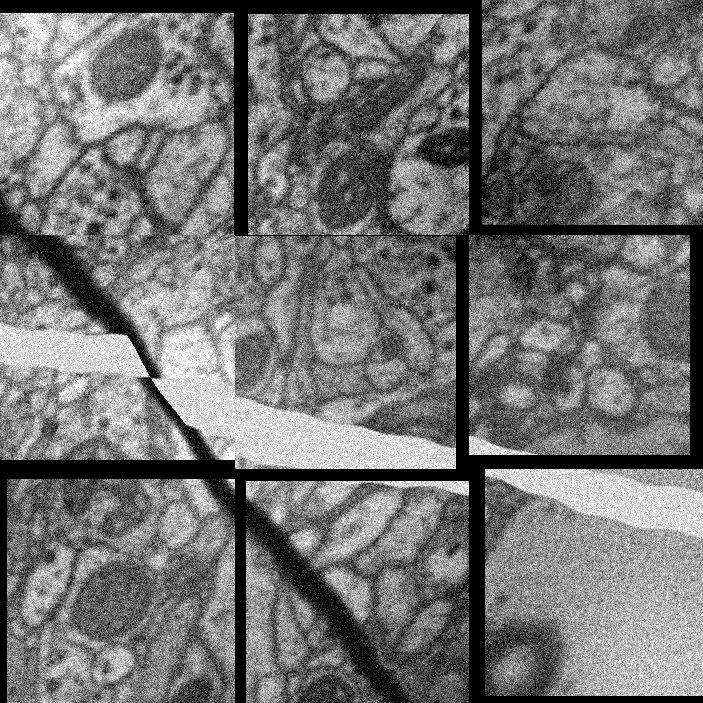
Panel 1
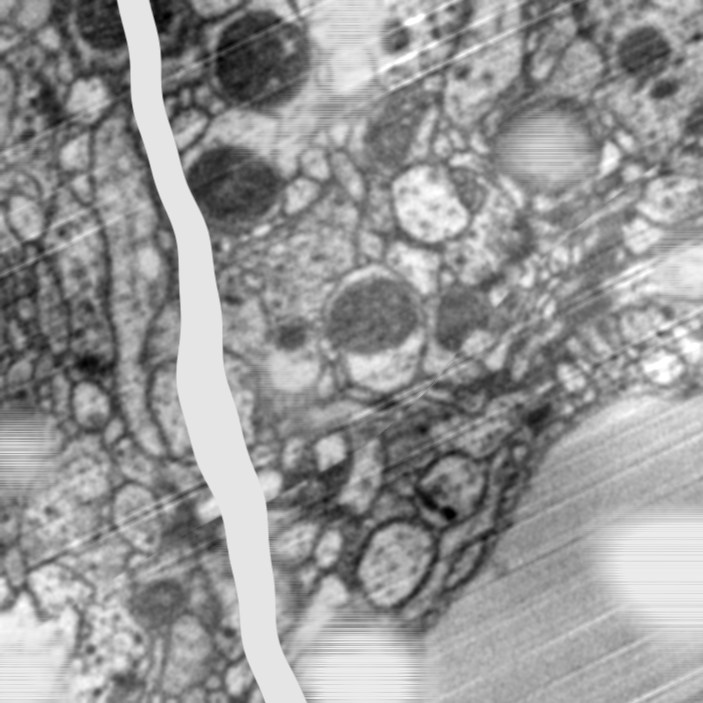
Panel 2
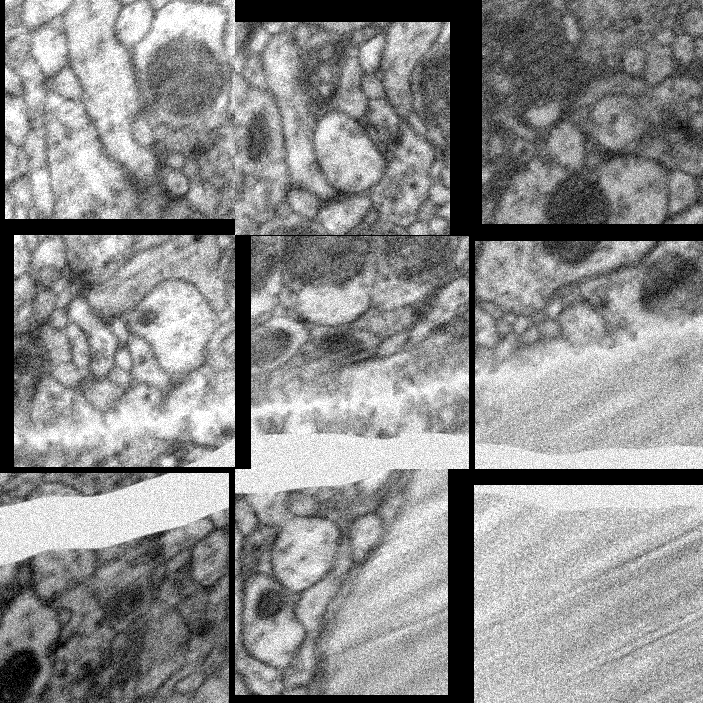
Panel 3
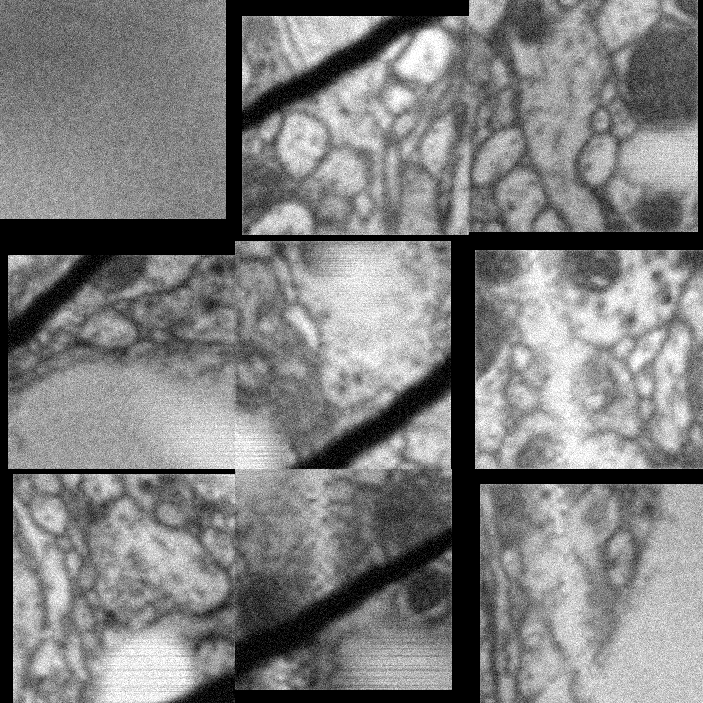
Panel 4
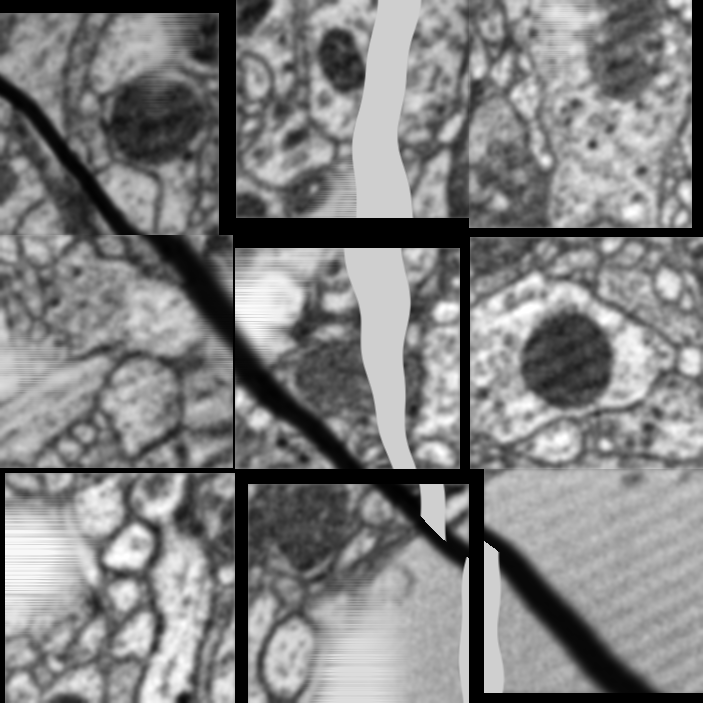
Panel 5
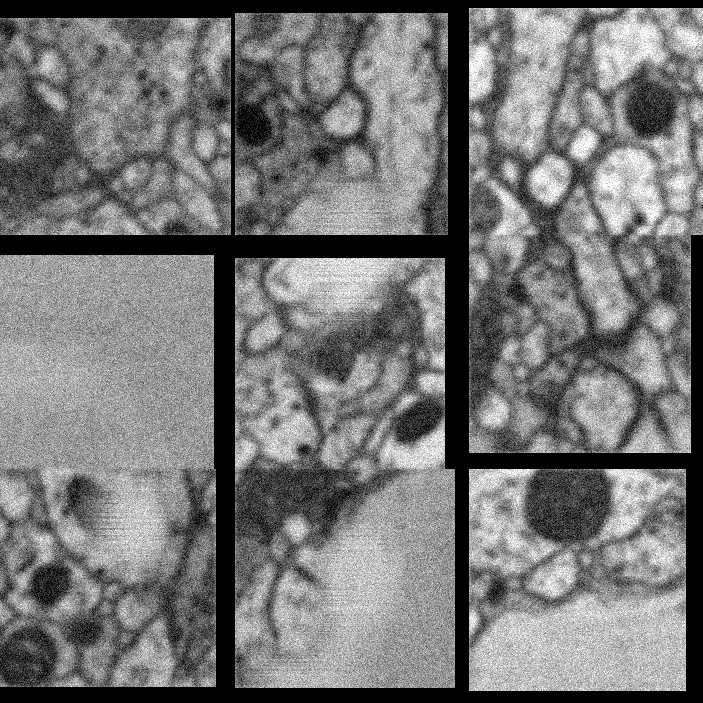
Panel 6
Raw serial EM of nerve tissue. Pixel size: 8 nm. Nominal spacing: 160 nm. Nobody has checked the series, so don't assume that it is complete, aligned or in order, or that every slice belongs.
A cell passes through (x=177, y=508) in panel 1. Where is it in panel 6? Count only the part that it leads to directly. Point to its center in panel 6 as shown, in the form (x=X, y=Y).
(x=326, y=65)

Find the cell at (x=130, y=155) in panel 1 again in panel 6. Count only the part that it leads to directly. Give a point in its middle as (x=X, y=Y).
(x=548, y=183)

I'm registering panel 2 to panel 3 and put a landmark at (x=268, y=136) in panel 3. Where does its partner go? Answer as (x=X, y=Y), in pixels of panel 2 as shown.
(x=342, y=202)

